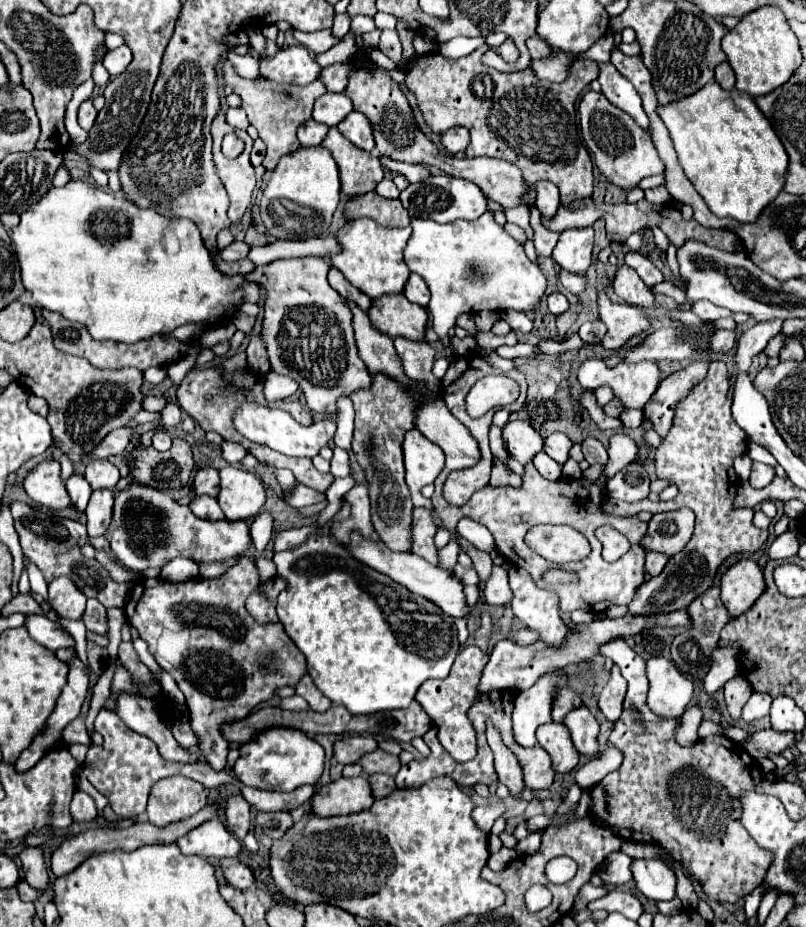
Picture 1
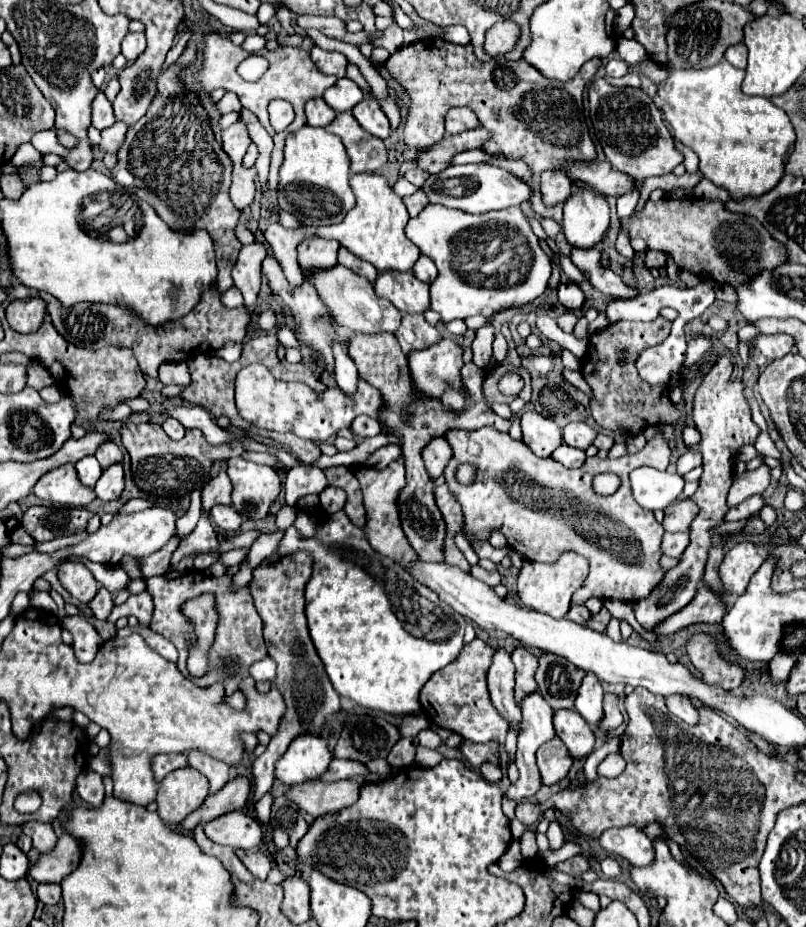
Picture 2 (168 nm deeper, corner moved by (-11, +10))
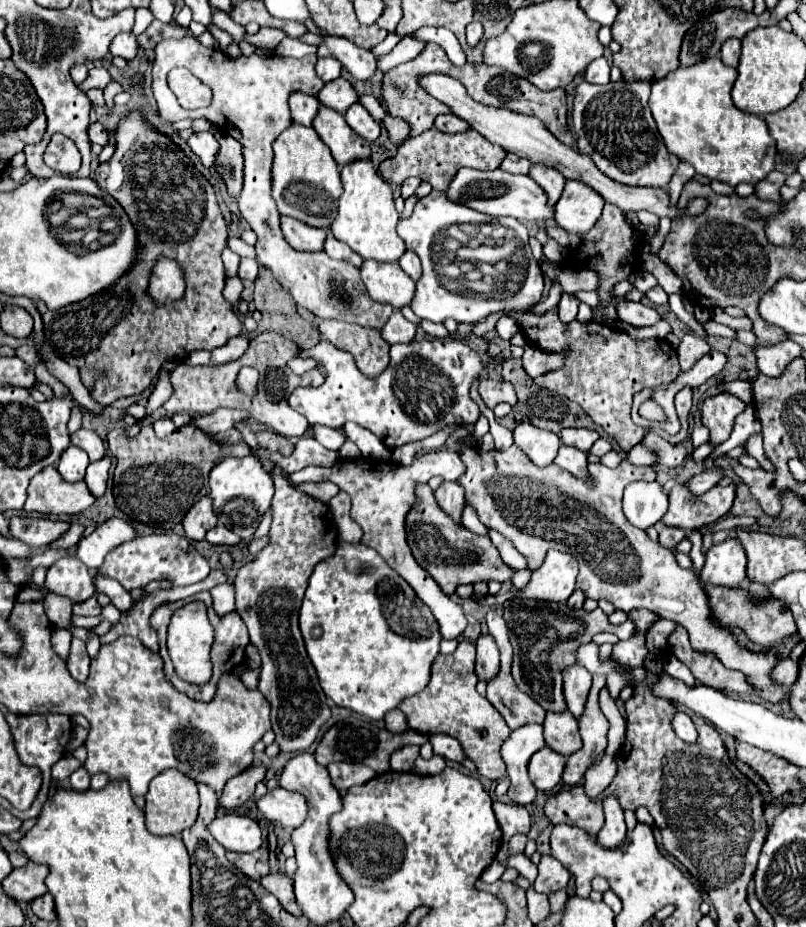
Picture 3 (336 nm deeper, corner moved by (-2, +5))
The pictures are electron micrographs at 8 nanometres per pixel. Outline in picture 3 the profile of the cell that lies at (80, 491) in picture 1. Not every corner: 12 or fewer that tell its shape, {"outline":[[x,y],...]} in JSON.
{"outline":[[69,446],[57,470],[67,482],[85,478],[87,454]]}

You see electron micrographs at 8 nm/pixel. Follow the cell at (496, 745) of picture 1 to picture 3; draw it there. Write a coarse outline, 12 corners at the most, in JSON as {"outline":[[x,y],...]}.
{"outline":[[481,634],[475,672],[487,682],[499,670],[499,650],[491,634]]}

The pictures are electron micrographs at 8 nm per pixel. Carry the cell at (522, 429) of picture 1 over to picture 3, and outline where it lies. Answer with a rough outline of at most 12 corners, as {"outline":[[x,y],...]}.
{"outline":[[529,422],[515,428],[515,444],[541,468],[555,460],[557,434]]}

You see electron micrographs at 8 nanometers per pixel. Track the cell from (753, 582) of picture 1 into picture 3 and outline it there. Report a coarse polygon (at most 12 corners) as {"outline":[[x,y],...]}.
{"outline":[[737,538],[705,552],[701,580],[739,586],[747,556]]}

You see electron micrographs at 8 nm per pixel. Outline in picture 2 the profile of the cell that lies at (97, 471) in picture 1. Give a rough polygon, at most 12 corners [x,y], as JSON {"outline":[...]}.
{"outline":[[102,443],[96,459],[102,469],[122,461],[122,451],[116,443]]}

